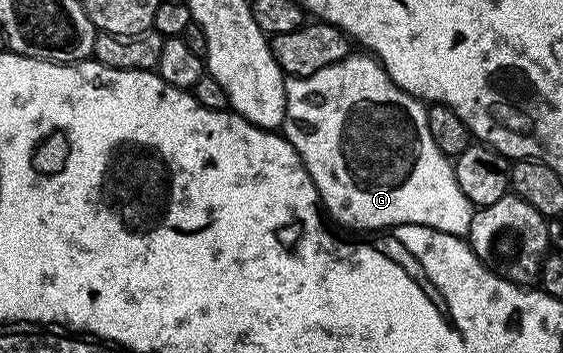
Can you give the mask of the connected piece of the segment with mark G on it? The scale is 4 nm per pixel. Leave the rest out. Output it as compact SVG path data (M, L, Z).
M351 55L340 63L332 63L332 67L324 67L324 71L316 71L316 75L292 77L286 82L286 120L284 136L292 143L294 150L302 156L312 183L316 183L318 196L326 210L339 225L347 226L355 231L385 231L393 225L423 225L441 233L450 233L454 237L469 234L470 224L476 212L475 206L460 191L460 183L456 183L456 175L451 158L445 157L436 147L436 139L432 139L432 131L428 131L427 106L417 97L408 95L384 71L384 67L373 56Z

